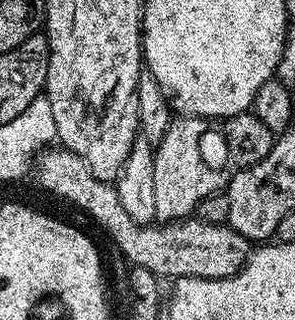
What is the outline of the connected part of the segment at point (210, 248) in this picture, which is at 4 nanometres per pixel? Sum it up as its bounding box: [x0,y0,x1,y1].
[36,149,251,280]

